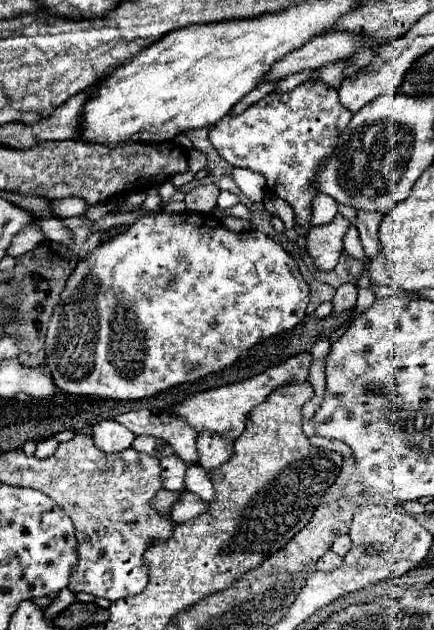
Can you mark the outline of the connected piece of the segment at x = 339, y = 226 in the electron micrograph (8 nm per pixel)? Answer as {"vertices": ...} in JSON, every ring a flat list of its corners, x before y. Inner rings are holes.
{"vertices":[[336,215,328,225,312,227,306,235,306,251,312,257,314,265,320,271,332,271,342,253,342,237,350,221,342,215]]}

